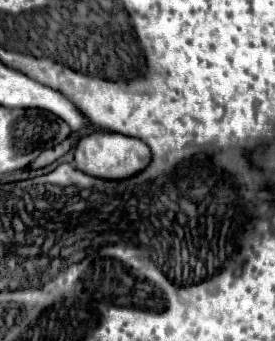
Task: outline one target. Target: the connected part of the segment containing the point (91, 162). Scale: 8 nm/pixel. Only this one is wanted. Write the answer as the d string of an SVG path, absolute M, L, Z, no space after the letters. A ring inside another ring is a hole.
M91 134L79 140L77 150L75 150L75 168L81 170L83 174L101 178L101 180L125 180L141 170L145 170L151 162L151 150L149 146L131 136L123 134Z

